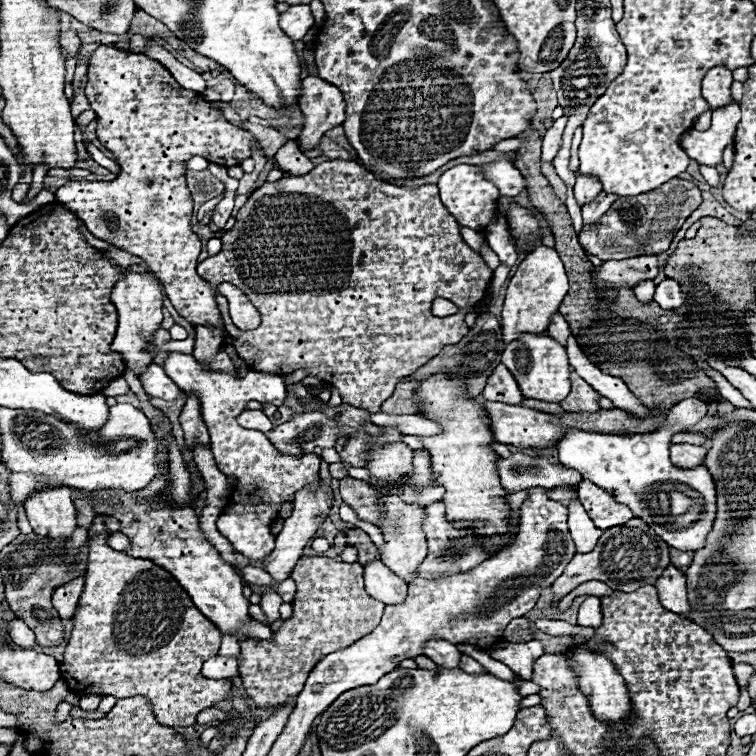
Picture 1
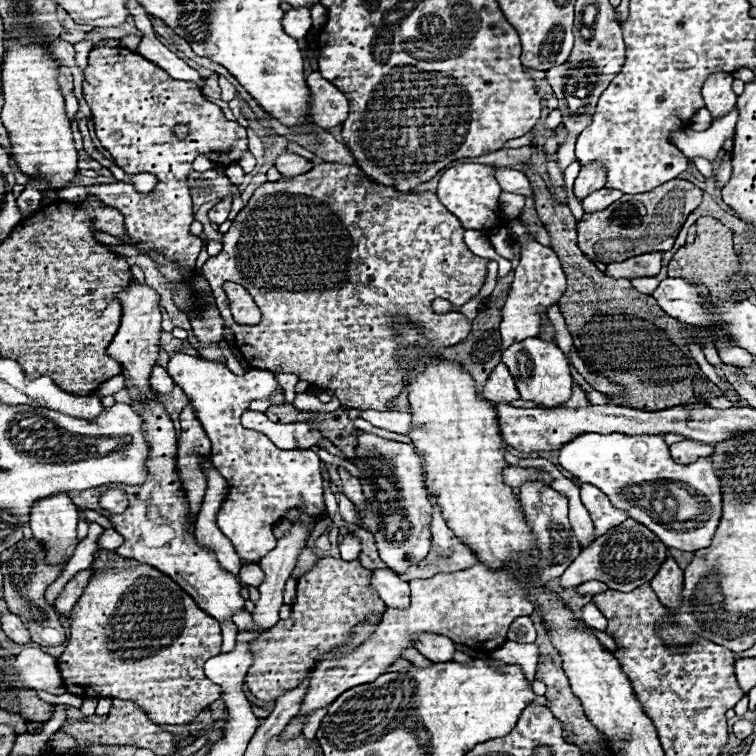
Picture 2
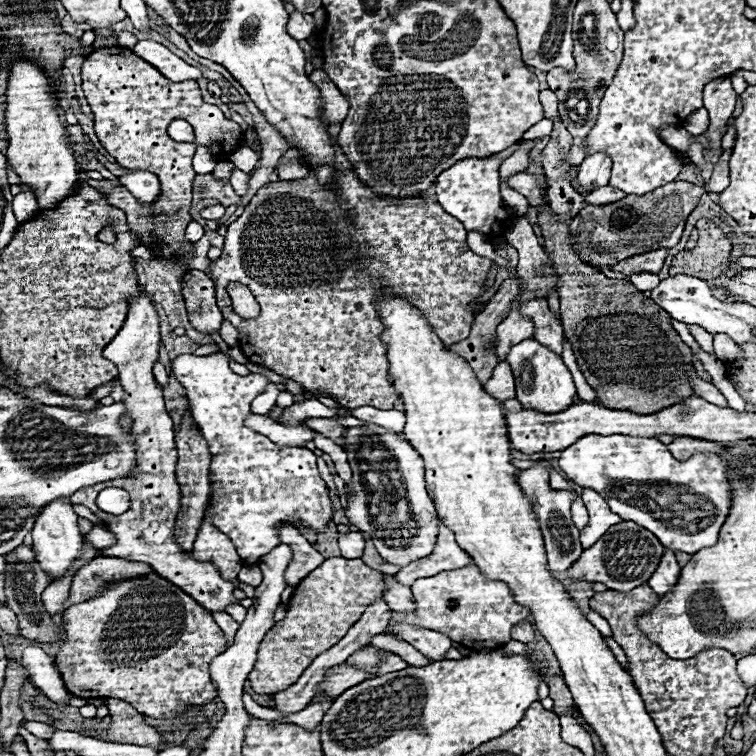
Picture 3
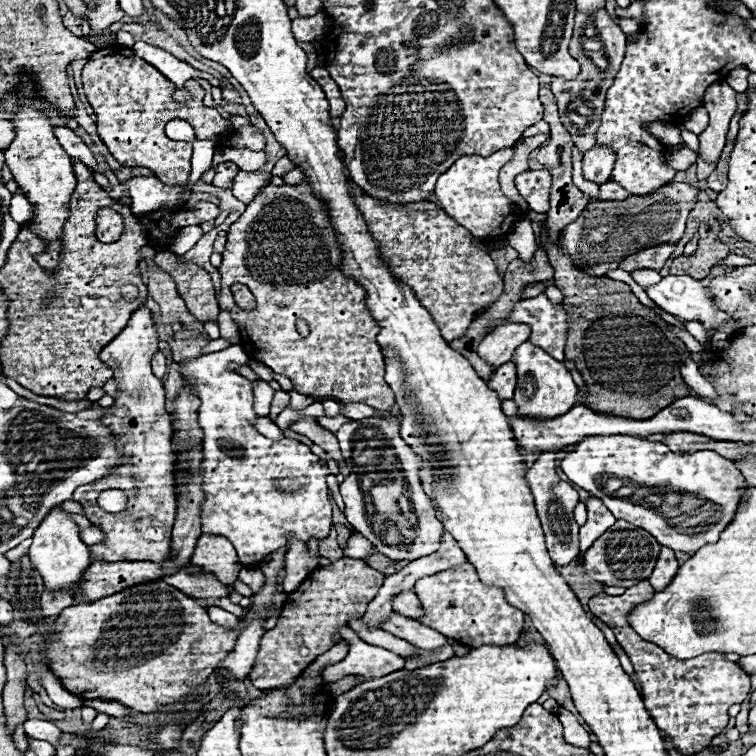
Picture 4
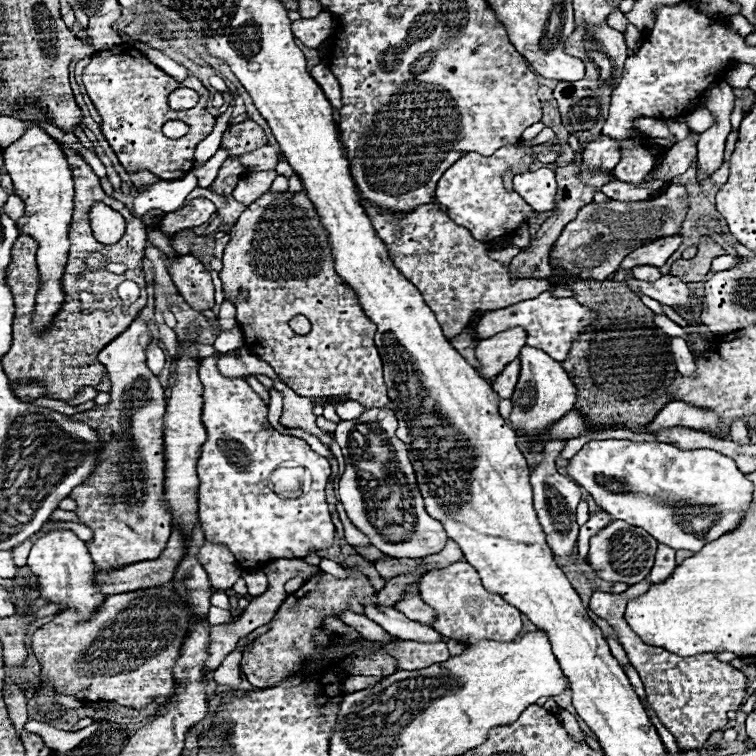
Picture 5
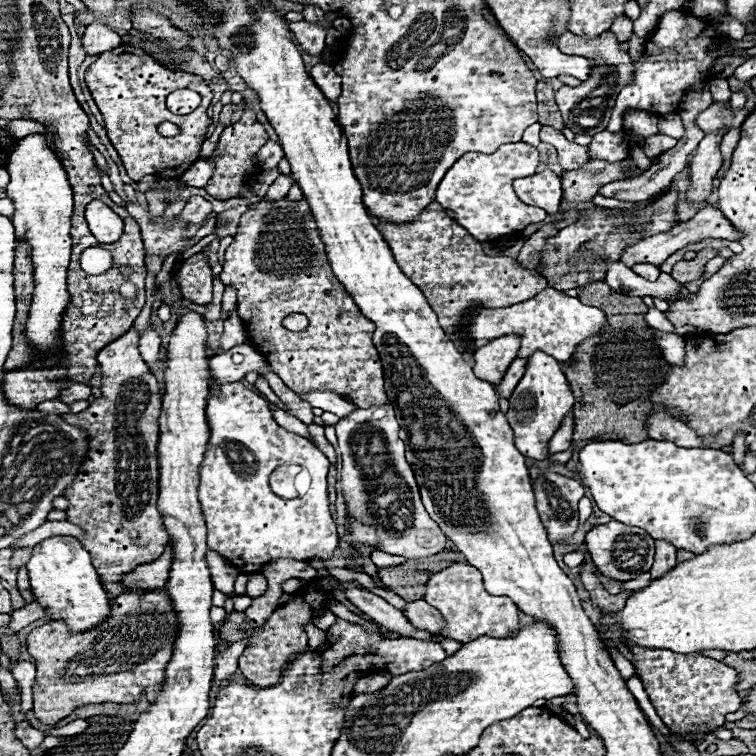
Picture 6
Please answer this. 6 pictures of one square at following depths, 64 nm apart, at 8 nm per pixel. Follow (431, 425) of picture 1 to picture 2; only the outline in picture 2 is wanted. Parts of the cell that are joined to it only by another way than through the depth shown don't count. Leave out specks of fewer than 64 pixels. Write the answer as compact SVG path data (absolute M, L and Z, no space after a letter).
M360 410L360 416L368 420L372 426L396 432L396 434L408 434L410 430L410 414L408 412L396 412L396 410Z

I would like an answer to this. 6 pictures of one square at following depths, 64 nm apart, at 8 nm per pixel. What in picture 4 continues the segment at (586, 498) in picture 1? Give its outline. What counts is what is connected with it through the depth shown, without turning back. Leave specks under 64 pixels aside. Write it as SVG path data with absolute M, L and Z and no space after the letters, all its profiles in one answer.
M590 498L586 502L588 506L588 520L584 526L580 526L580 552L586 552L596 538L600 538L614 522L616 518L604 508L604 504L598 498Z

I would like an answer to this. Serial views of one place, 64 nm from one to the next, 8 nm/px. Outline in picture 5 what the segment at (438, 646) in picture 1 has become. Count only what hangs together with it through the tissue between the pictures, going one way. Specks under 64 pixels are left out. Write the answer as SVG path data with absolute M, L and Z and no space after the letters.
M370 596L370 600L364 600L364 614L376 624L380 624L386 632L392 632L392 636L396 638L402 638L402 640L408 638L408 640L420 640L420 642L442 640L442 636L434 628L408 620L394 606L376 608L376 596Z

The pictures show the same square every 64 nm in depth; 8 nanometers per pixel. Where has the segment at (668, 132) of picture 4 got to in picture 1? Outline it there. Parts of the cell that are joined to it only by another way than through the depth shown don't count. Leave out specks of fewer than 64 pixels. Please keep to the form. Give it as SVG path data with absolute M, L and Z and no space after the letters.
M736 102L712 112L712 126L704 132L688 130L680 138L684 152L698 164L718 166L722 162L722 152L734 142L734 130L740 122L740 108Z

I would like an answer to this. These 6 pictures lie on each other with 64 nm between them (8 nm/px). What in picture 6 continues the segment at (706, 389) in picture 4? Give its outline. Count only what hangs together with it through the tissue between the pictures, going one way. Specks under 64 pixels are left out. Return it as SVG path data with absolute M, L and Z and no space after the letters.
M654 332L656 346L660 348L664 360L672 364L682 364L684 362L684 336L670 334L670 332Z

